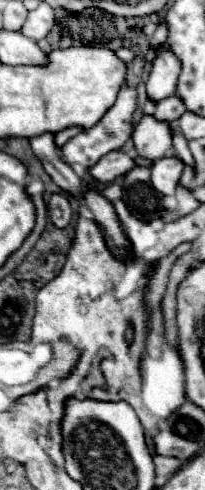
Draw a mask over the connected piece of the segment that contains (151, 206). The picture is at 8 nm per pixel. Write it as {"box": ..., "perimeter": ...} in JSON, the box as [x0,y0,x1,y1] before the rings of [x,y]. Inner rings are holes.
{"box":[122,168,162,222],"perimeter":[[[134,168],[124,176],[122,182],[122,200],[128,210],[142,222],[162,216],[162,194],[150,184],[148,168]]]}

